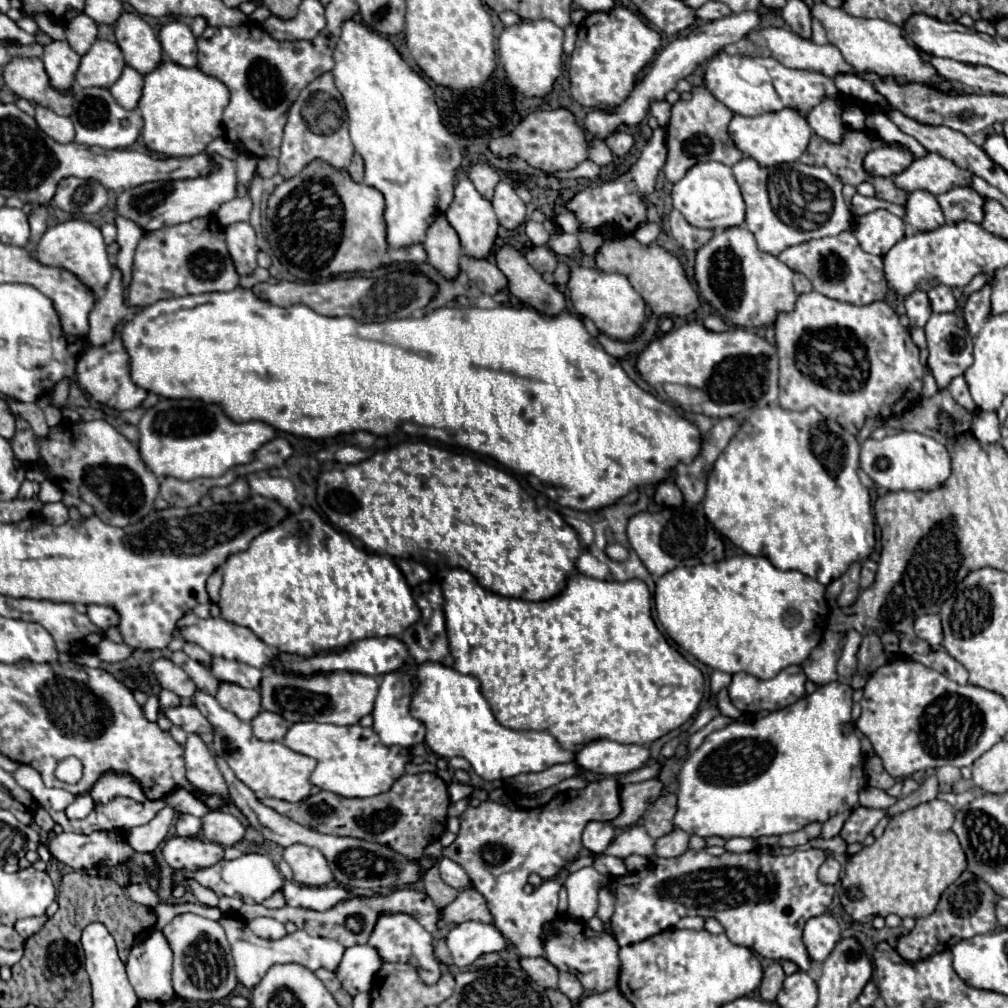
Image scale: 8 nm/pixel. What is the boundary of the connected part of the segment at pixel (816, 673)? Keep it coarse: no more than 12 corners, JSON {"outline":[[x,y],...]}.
{"outline":[[824,632],[802,668],[818,686],[838,680],[840,634]]}

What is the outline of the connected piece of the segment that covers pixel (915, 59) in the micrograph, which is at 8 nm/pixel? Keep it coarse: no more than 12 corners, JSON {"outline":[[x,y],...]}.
{"outline":[[810,6],[858,72],[940,92],[956,86],[922,60],[902,28]]}

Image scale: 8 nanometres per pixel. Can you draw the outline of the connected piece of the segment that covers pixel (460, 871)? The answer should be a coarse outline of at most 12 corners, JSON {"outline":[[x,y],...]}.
{"outline":[[440,858],[442,880],[458,890],[470,886],[470,878],[454,860]]}

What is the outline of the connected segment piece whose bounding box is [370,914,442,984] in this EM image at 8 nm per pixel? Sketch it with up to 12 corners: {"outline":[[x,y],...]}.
{"outline":[[382,914],[370,946],[382,962],[442,976],[432,934],[408,914]]}

